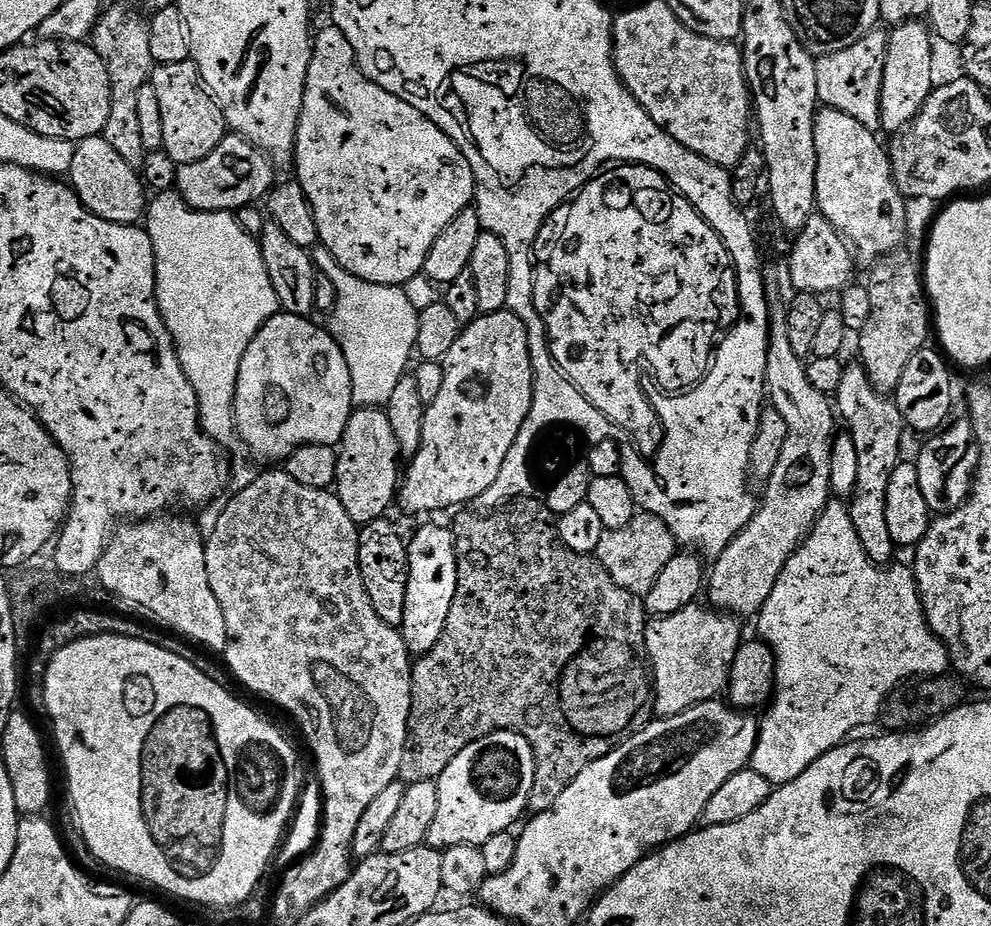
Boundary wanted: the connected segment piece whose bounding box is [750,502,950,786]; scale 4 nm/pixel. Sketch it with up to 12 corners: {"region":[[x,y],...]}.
{"region":[[829,502],[758,614],[753,772],[796,780],[949,671],[911,567]]}

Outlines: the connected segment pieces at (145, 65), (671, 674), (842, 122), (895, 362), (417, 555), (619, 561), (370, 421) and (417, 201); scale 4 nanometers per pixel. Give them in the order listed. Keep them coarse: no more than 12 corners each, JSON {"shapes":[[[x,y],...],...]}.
{"shapes":[[[109,3],[92,31],[110,74],[103,137],[144,166],[138,94],[152,78],[150,23]],[[700,602],[647,621],[657,717],[727,689],[737,617]],[[816,113],[816,207],[871,262],[908,232],[889,149]],[[888,258],[866,280],[859,363],[895,393],[929,343],[921,269]],[[428,524],[408,545],[402,635],[434,650],[458,586],[456,541]],[[641,511],[605,530],[594,555],[643,598],[678,555],[670,526]],[[384,408],[346,422],[334,491],[357,526],[397,503],[402,453]],[[315,33],[295,179],[335,263],[423,273],[462,150]]]}

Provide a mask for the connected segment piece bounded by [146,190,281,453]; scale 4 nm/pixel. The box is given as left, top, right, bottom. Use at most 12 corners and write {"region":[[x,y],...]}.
{"region":[[149,203],[156,301],[200,429],[241,451],[250,342],[281,311],[257,237]]}

